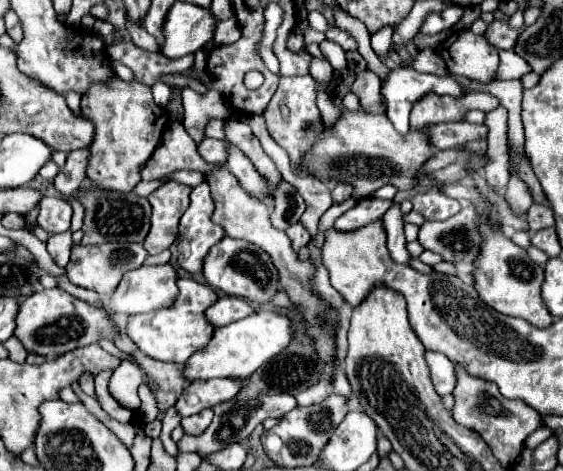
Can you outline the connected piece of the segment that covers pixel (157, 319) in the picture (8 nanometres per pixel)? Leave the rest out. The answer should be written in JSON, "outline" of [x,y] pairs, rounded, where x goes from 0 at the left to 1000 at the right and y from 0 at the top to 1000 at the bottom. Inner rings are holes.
{"outline":[[[318,592],[314,609],[318,626],[304,652],[275,656],[254,669],[233,669],[222,694],[229,720],[243,732],[243,741],[279,766],[329,771],[350,741],[368,732],[378,707],[375,686],[364,677],[364,656],[385,639],[385,622],[371,605],[357,605],[343,592]]]}

